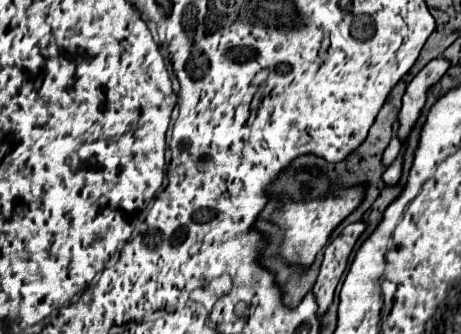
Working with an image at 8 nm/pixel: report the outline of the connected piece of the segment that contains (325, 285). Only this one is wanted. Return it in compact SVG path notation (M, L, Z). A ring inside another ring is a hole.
M355 222L355 224L349 224L341 230L341 234L325 248L325 258L323 258L323 264L321 264L321 272L319 272L319 278L313 286L313 292L317 296L317 302L319 302L319 316L329 308L331 300L333 300L333 294L335 294L335 288L341 280L341 274L347 266L347 258L357 242L357 236L365 230L365 224L363 222Z

